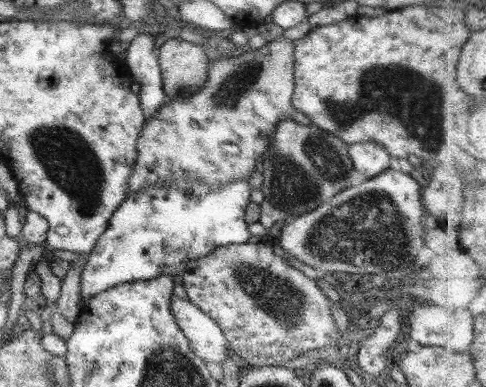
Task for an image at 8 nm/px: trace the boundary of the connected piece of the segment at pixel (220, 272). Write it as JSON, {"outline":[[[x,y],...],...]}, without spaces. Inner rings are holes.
{"outline":[[[260,241],[215,247],[204,257],[188,261],[177,281],[182,285],[188,301],[220,326],[231,351],[242,361],[248,362],[250,367],[278,366],[306,351],[317,350],[324,353],[334,348],[339,339],[330,312],[333,302],[324,296],[314,280],[283,262],[281,257],[276,256]]]}

